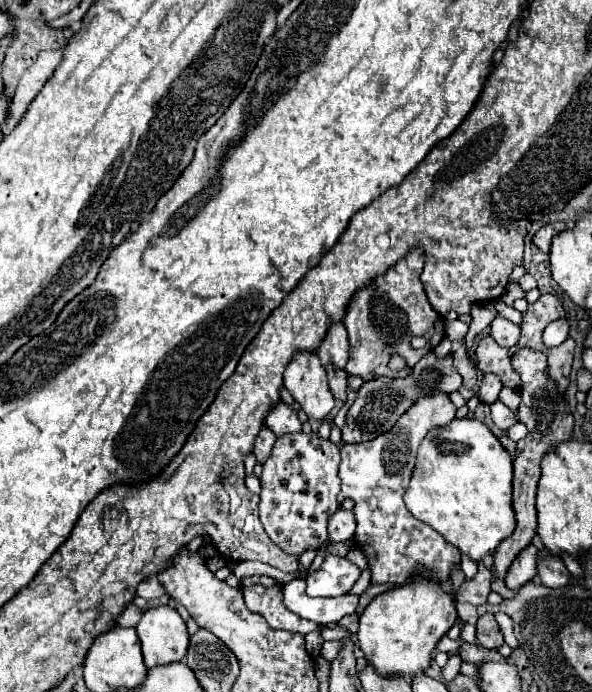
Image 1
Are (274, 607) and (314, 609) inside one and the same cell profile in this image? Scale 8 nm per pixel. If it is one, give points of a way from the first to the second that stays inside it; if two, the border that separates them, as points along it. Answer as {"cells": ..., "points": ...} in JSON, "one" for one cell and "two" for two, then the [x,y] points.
{"cells":"two","points":[[283,585],[283,599],[288,610],[319,625]]}

